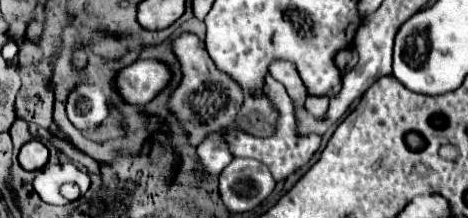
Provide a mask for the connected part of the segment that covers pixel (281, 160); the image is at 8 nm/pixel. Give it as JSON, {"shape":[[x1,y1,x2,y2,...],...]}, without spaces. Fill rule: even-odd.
{"shape":[[272,75,266,77,266,93,270,95,270,99,274,99,274,105,276,109,280,111,280,121,278,121,278,131,270,137,270,139,258,139,258,137,252,137,252,135,246,135,246,133,240,133,240,131,230,131,228,133,228,141,230,141,230,151,234,151,236,157,252,157,252,159,258,159,260,163,264,163,276,181,282,181,286,179,288,175,292,175,296,169,300,169,302,165,306,165,312,155,316,153,316,149,320,147,320,137,318,135,308,135,308,137,296,137,294,133,294,109,292,109,292,101,284,89,282,83,274,81]]}

